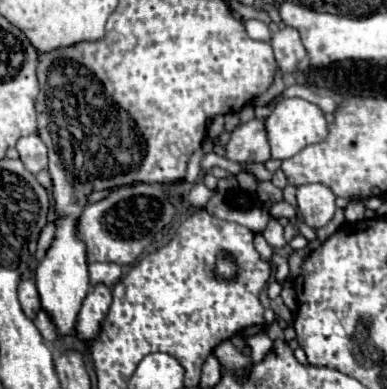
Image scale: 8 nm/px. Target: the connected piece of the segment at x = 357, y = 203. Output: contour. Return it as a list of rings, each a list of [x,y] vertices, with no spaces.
[[[350,200],[350,204],[344,210],[348,222],[360,222],[360,220],[364,220],[364,212],[366,212],[366,206],[364,206],[362,200]]]

